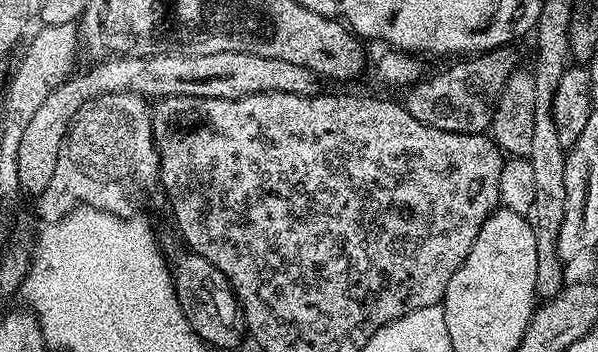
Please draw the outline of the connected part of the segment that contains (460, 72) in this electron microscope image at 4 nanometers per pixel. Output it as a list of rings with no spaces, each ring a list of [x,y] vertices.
[[[514,47],[495,48],[492,52],[476,54],[470,58],[451,62],[444,72],[420,79],[410,89],[405,106],[417,122],[433,126],[437,130],[449,130],[453,134],[483,134],[491,127],[495,116],[495,103],[499,100],[505,82],[520,67]]]

